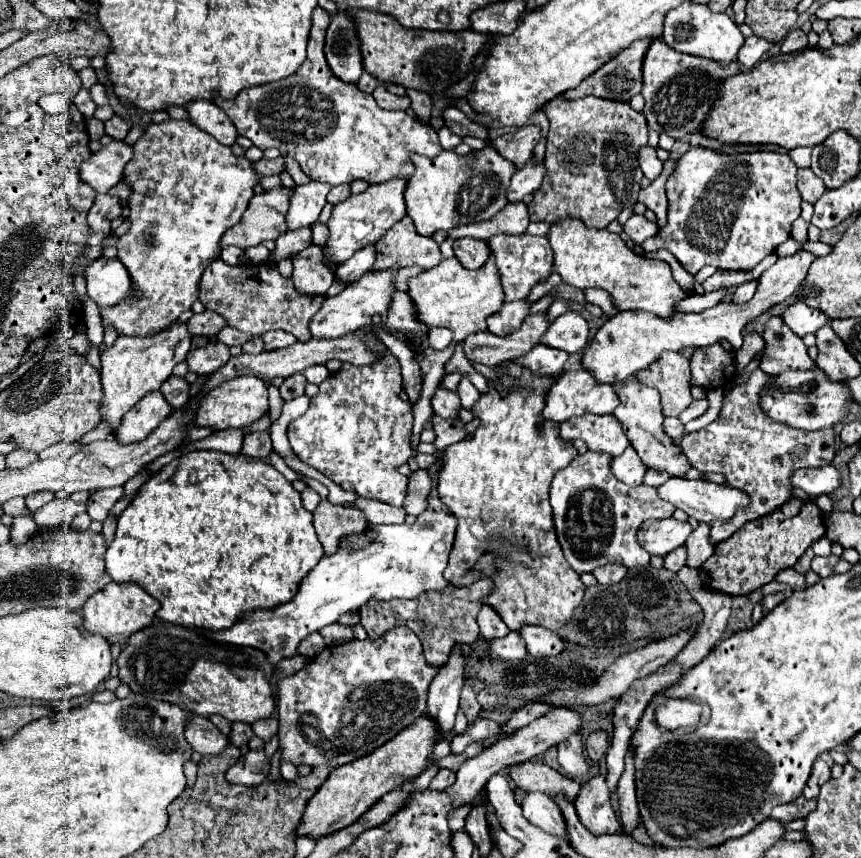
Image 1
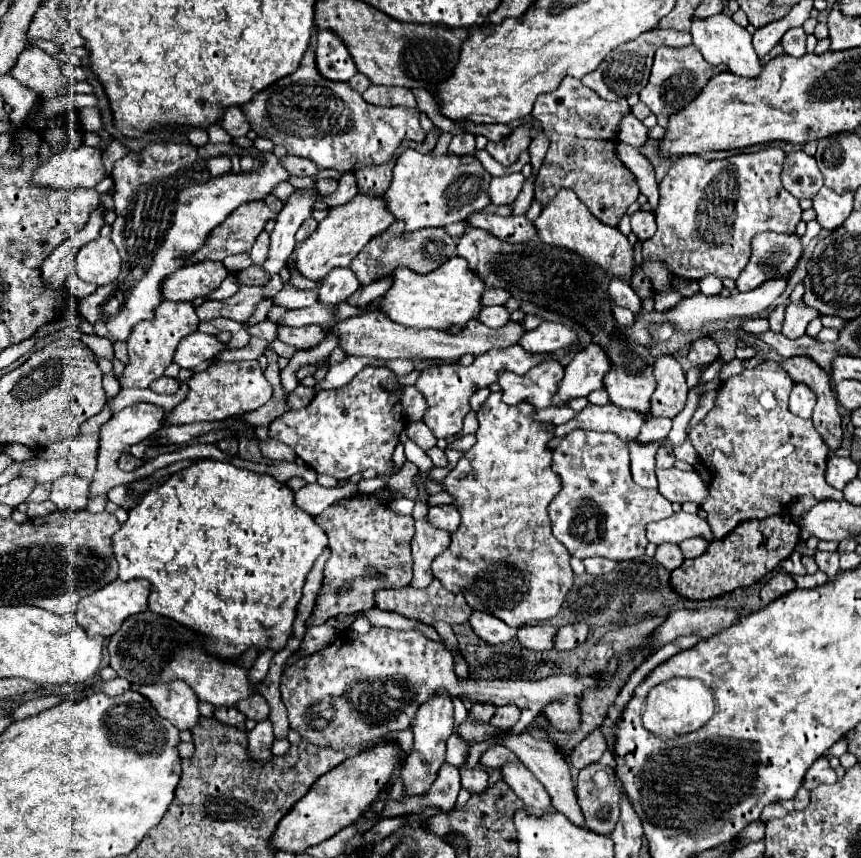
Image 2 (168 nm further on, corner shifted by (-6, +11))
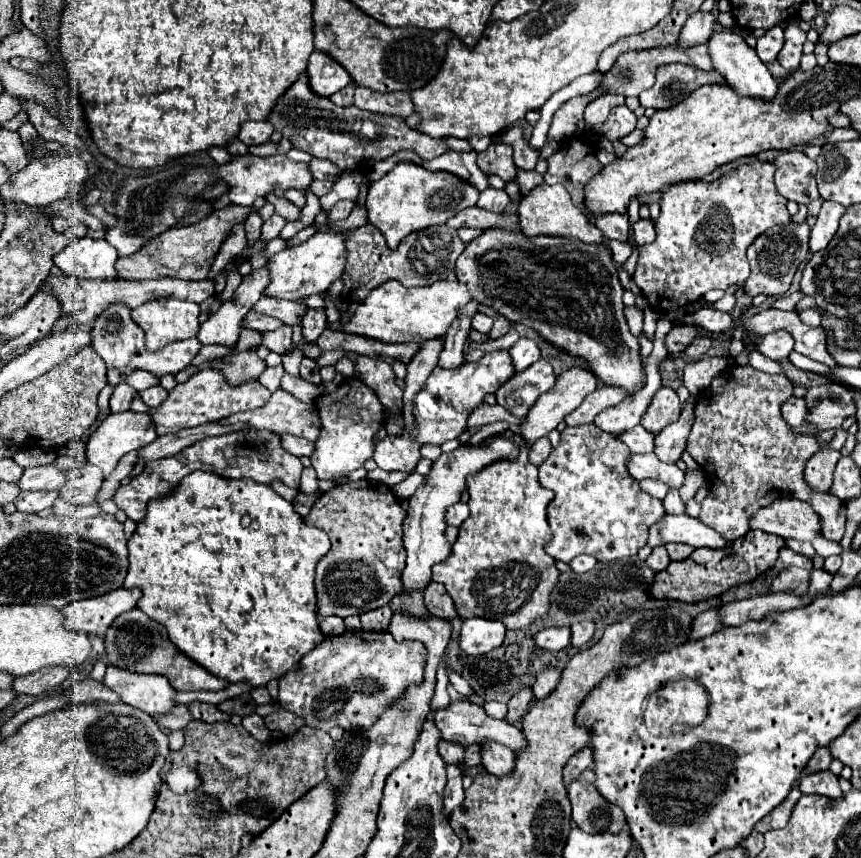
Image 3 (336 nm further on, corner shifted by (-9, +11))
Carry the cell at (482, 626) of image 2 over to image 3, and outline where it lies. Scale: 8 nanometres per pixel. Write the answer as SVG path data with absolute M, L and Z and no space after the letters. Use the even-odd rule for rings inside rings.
M471 617L471 619L463 621L459 645L461 645L463 653L485 655L503 645L505 633L507 633L507 629L501 621Z

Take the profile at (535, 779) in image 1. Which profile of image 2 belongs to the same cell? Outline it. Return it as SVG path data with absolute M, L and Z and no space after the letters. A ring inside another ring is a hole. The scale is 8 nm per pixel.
M502 745L490 747L480 755L480 763L486 767L502 767L506 761L518 761L518 757L514 757L514 753Z

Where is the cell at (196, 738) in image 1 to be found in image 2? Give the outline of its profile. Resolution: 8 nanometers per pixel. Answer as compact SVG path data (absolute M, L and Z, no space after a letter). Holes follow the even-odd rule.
M182 681L132 685L132 691L144 695L156 713L178 729L190 729L190 725L200 719L198 697L194 697L194 691L188 685L182 685Z

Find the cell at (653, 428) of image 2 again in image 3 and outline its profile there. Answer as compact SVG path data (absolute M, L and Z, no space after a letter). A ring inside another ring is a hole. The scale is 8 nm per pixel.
M637 425L631 431L621 433L619 437L621 437L621 441L625 441L629 445L631 453L651 453L653 451L655 435L651 435L643 425Z

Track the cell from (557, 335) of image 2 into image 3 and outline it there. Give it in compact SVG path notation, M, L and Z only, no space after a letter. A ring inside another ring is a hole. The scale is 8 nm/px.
M521 337L511 349L509 349L511 357L513 357L513 365L515 365L515 371L523 371L527 369L529 365L533 365L535 361L541 359L541 349L539 345L533 341L533 339L527 339L527 337Z

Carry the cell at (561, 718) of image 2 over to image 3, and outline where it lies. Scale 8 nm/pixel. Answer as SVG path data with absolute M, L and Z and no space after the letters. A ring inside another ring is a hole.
M549 669L549 671L543 671L541 675L537 675L537 681L533 685L535 697L537 699L549 697L549 693L553 693L553 689L559 685L559 679L561 679L561 673L557 669Z

